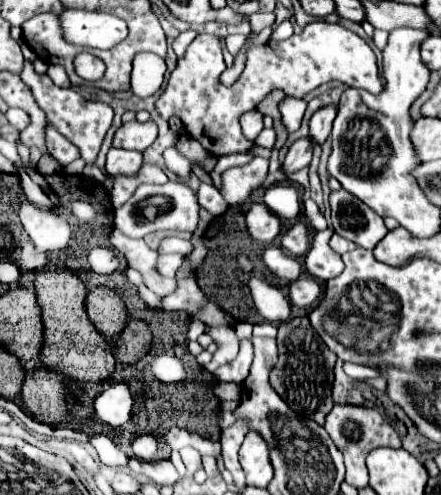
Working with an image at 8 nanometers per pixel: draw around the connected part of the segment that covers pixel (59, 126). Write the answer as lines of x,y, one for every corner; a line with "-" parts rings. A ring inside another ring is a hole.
26,62
20,78
32,90
38,106
46,112
50,124
80,150
80,154
82,154
82,158
84,158
86,164
94,164
96,162
96,156
98,156
98,150
100,150
100,144
102,144
102,140
104,140
104,136
106,136
106,132
108,132
108,128
112,124
114,110
108,104
84,100
72,88
58,88
46,74
44,76
38,76
34,72
34,68
32,68
30,62

